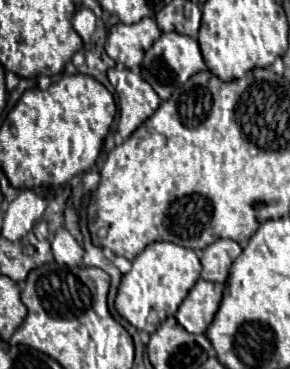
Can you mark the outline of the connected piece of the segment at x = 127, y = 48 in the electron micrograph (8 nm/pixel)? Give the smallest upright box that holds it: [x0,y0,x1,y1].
[106,18,162,68]

